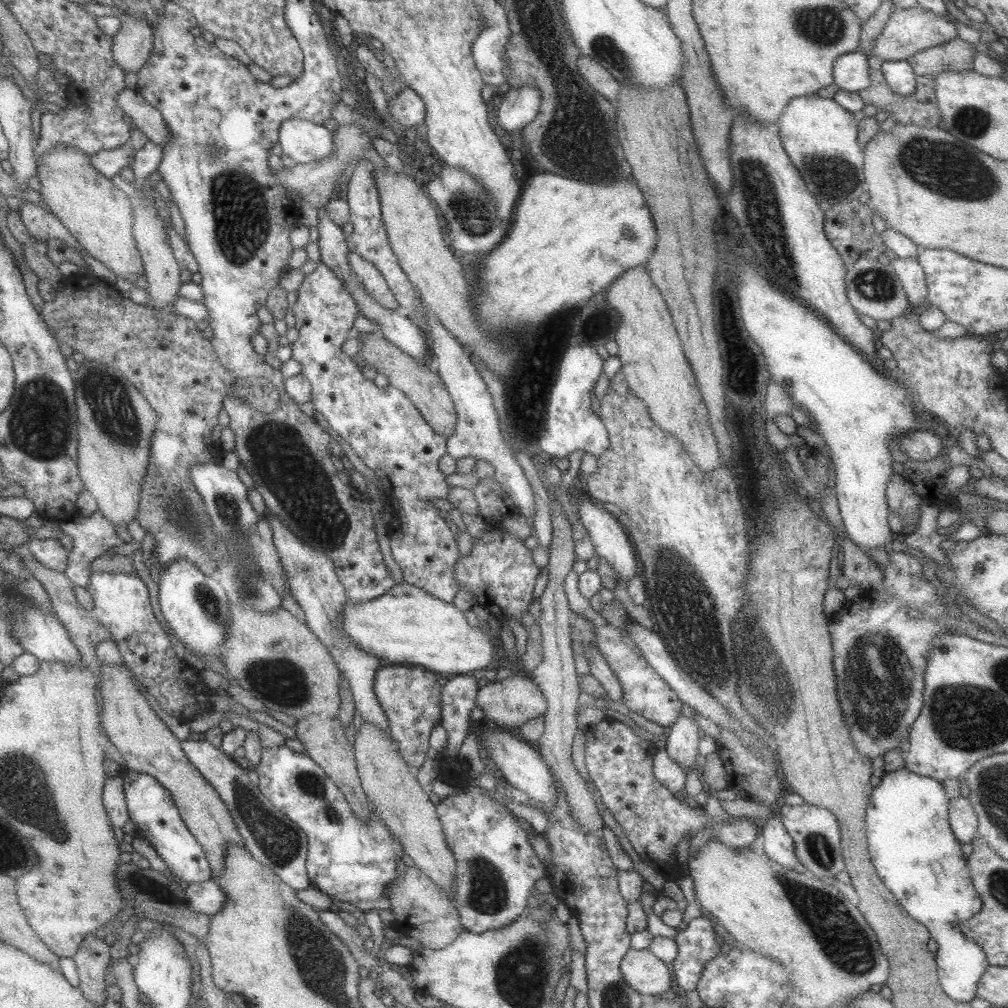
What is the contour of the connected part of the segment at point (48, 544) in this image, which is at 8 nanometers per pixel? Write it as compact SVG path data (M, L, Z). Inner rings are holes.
M30 535L26 545L36 560L46 568L60 572L66 568L69 551L60 543L59 539L41 539Z

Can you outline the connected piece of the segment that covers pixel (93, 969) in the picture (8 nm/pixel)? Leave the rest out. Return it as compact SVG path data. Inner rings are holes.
M92 932L84 937L73 959L79 974L79 989L89 1001L103 1006L107 998L106 970L111 962L108 944Z

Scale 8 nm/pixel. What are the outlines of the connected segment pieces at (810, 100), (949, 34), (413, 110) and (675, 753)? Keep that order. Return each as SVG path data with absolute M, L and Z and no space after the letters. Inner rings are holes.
M816 95L793 98L783 109L778 122L779 135L794 166L800 170L808 190L819 201L828 200L830 204L841 204L857 200L866 192L867 184L864 174L864 151L859 145L858 136L859 115L848 112L833 98L822 98Z
M920 6L910 9L896 9L881 30L880 36L877 36L873 42L871 51L868 51L866 55L868 57L878 56L885 61L906 61L921 50L938 46L956 38L956 34L957 24L946 21L943 15L940 16L922 9Z
M408 86L388 100L387 108L388 114L409 131L425 120L426 107L422 97Z
M680 714L678 721L672 725L667 738L666 752L686 772L697 768L696 757L700 744L700 729L696 721Z

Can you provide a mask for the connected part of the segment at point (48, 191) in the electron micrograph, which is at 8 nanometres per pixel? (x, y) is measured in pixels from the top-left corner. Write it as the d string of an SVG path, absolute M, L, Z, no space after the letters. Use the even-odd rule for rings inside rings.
M54 145L50 150L41 154L38 158L37 175L40 181L42 201L50 209L66 229L79 244L94 257L100 261L106 268L114 272L118 279L136 281L136 278L145 276L145 267L141 258L140 251L136 247L134 239L134 208L131 197L122 189L116 187L111 179L106 178L91 163L91 156L84 151L78 150L68 145Z

